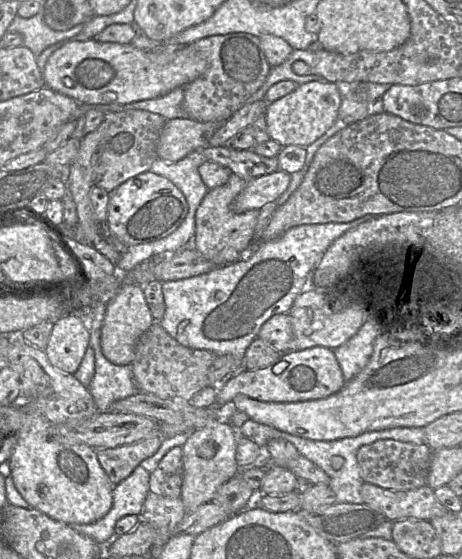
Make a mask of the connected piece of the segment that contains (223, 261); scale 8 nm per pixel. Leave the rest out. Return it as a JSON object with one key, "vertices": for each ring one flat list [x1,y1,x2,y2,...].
{"vertices":[[231,173,225,184,208,190,196,211,195,235,191,247,217,267,239,261,250,249,255,247,255,226,259,211,249,210,234,213,230,210,231,202,243,190,247,182]]}

